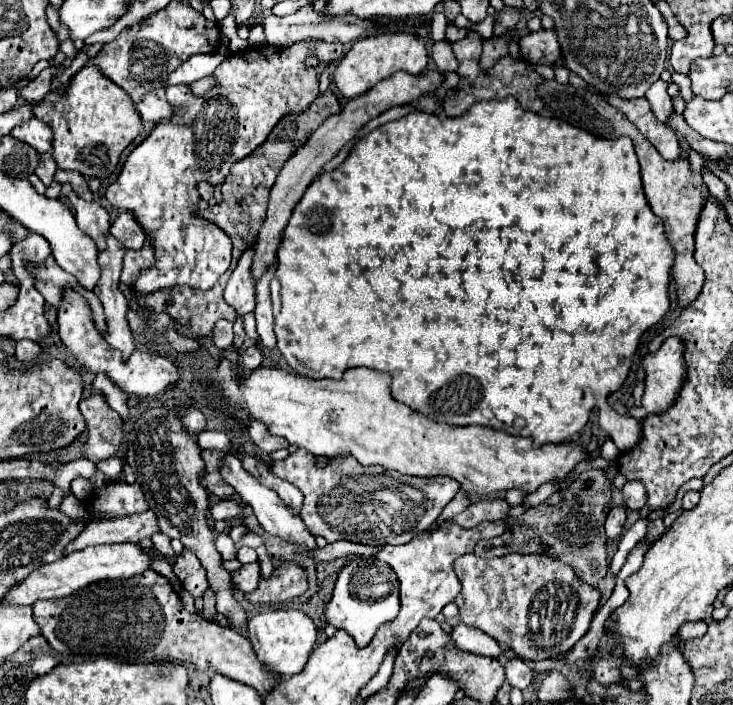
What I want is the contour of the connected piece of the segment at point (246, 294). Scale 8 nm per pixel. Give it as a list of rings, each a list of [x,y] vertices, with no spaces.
[[[247,248],[241,254],[239,264],[233,270],[223,292],[225,302],[233,306],[239,316],[253,312],[255,308],[255,284],[251,282],[251,262],[253,262],[253,248]]]

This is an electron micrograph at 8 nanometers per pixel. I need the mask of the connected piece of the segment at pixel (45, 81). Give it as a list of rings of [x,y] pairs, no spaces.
[[[53,66],[45,68],[35,80],[31,80],[31,82],[21,90],[21,98],[23,98],[25,102],[29,102],[29,104],[41,102],[41,100],[49,94],[49,90],[51,90],[51,78],[53,78],[55,70],[61,70],[61,68],[53,68]]]

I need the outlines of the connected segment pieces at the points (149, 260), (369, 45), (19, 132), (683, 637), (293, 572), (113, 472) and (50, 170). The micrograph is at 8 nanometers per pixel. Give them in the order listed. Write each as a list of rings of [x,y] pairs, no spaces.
[[[145,242],[145,246],[137,252],[127,252],[125,254],[125,260],[123,260],[123,274],[121,274],[121,280],[131,284],[141,272],[139,270],[145,270],[149,266],[155,264],[155,258],[153,258],[153,248],[149,246],[149,242]]]
[[[397,28],[389,30],[387,34],[377,34],[377,36],[367,36],[363,40],[357,40],[351,50],[347,52],[347,56],[343,60],[339,60],[335,72],[333,72],[333,82],[339,90],[339,94],[347,100],[359,96],[359,94],[365,94],[367,90],[371,90],[377,82],[389,78],[391,74],[403,70],[403,72],[409,72],[413,76],[421,74],[427,66],[427,50],[425,50],[425,44],[409,34],[409,32],[401,32]]]
[[[31,118],[19,126],[15,126],[11,130],[11,136],[15,140],[21,140],[21,142],[27,142],[29,146],[33,146],[39,154],[47,154],[51,150],[51,138],[53,138],[53,132],[51,128],[47,128],[41,120],[37,118]]]
[[[704,621],[685,622],[678,630],[680,641],[685,643],[689,639],[704,636],[708,625]]]
[[[279,562],[275,566],[275,570],[271,572],[269,578],[263,578],[259,580],[259,586],[251,592],[251,594],[245,594],[249,602],[253,604],[267,604],[267,602],[285,602],[285,600],[293,600],[297,596],[301,596],[303,592],[307,590],[307,572],[303,566],[299,566],[297,562]]]
[[[111,457],[108,460],[99,462],[97,468],[109,479],[115,479],[122,472],[123,460],[118,457]]]
[[[43,156],[43,160],[41,160],[39,164],[41,164],[41,166],[35,168],[35,174],[41,178],[41,182],[43,182],[45,186],[49,186],[49,184],[53,182],[53,174],[55,174],[55,170],[57,170],[57,164],[55,164],[55,160],[53,160],[51,156]]]

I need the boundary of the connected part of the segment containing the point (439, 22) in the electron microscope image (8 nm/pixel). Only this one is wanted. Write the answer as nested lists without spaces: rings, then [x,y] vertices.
[[[435,10],[433,12],[433,20],[431,20],[431,38],[437,42],[437,40],[443,40],[445,38],[445,16],[439,12],[439,10]]]

